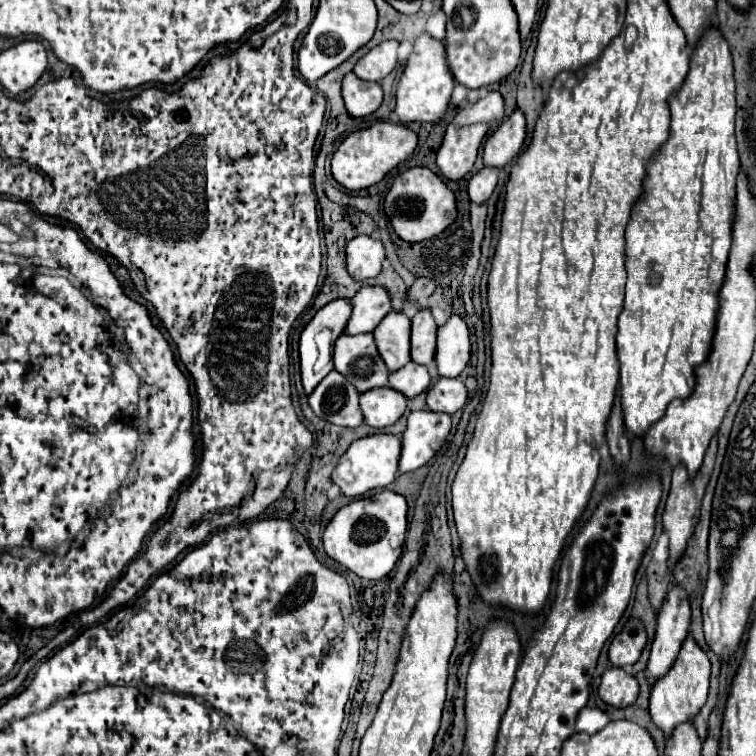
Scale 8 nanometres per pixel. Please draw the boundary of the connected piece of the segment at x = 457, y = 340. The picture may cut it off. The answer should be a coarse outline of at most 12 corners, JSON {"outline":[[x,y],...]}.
{"outline":[[459,315],[437,329],[441,377],[459,377],[471,357],[469,329]]}

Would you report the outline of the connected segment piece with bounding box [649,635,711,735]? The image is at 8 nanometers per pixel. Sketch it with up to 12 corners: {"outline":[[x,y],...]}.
{"outline":[[687,635],[651,691],[655,725],[671,735],[705,705],[709,657]]}

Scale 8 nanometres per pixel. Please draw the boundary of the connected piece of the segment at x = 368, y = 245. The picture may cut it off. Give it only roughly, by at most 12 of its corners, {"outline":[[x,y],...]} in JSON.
{"outline":[[359,235],[347,243],[349,275],[365,281],[379,275],[385,249]]}

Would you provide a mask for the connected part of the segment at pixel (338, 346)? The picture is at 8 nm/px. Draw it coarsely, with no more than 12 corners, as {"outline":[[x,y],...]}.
{"outline":[[371,333],[339,337],[333,365],[359,393],[387,387]]}

